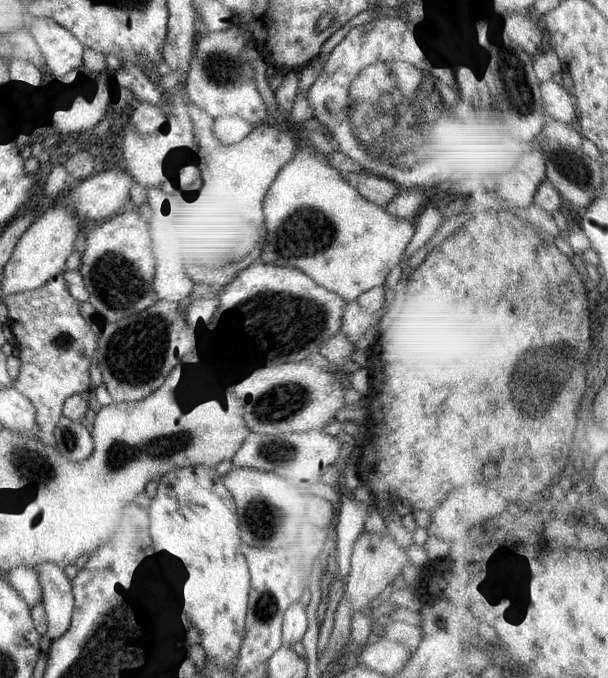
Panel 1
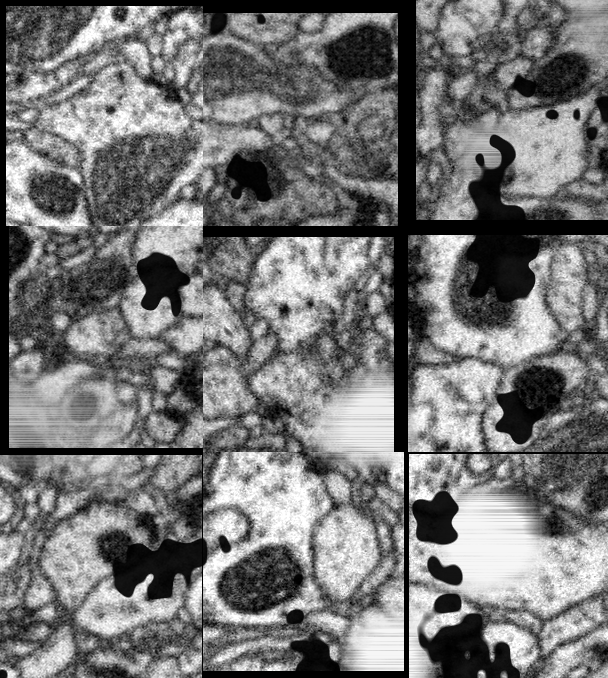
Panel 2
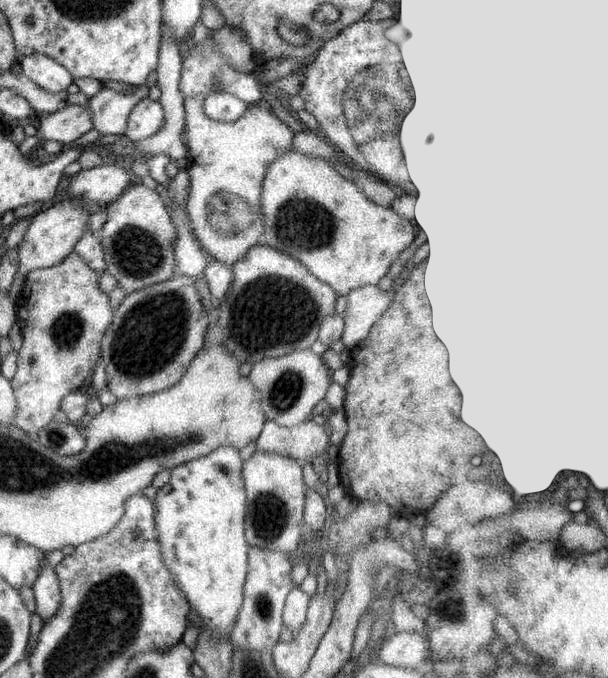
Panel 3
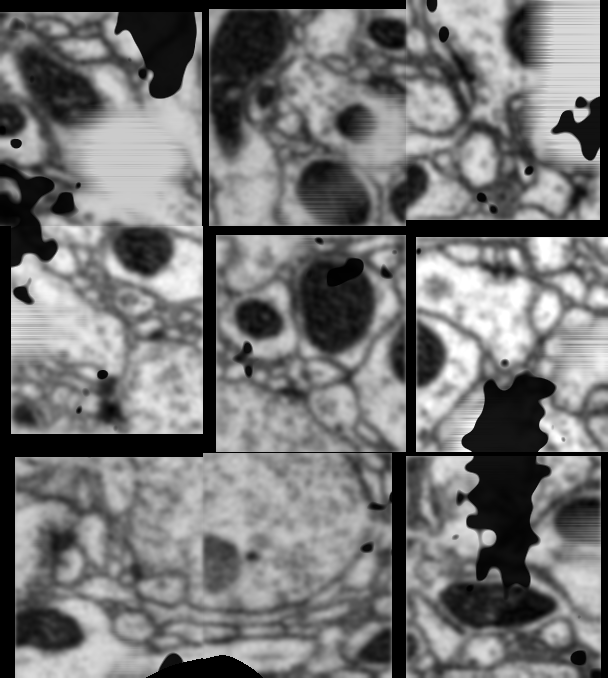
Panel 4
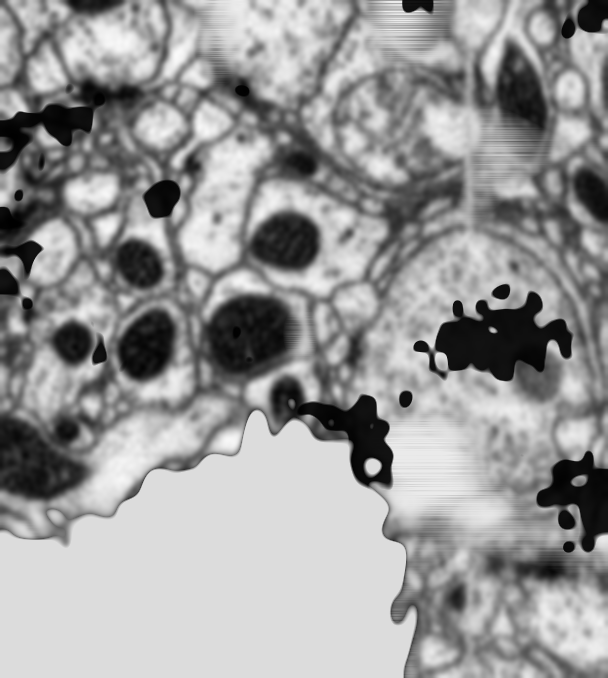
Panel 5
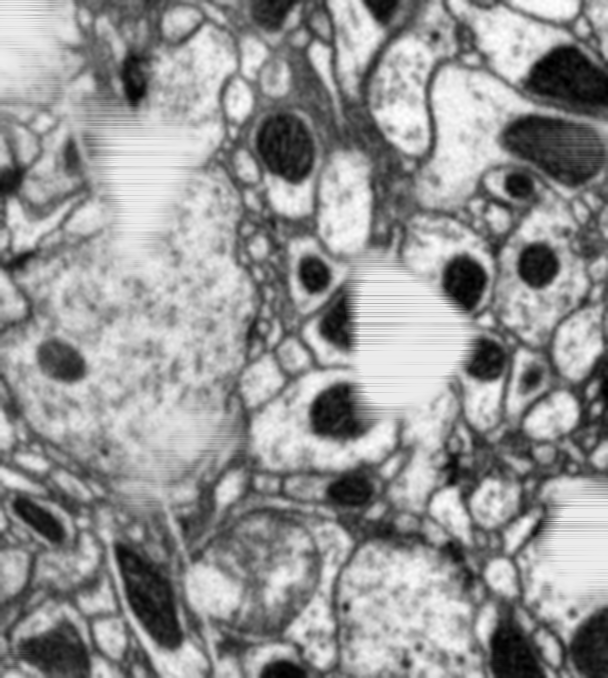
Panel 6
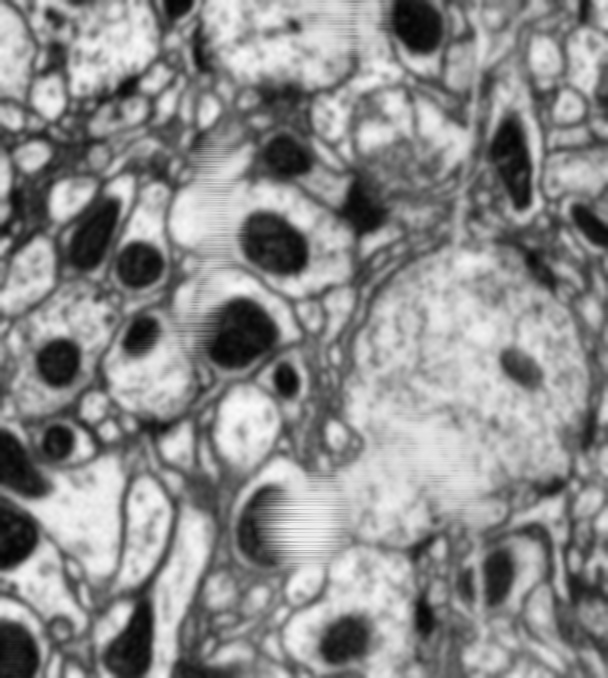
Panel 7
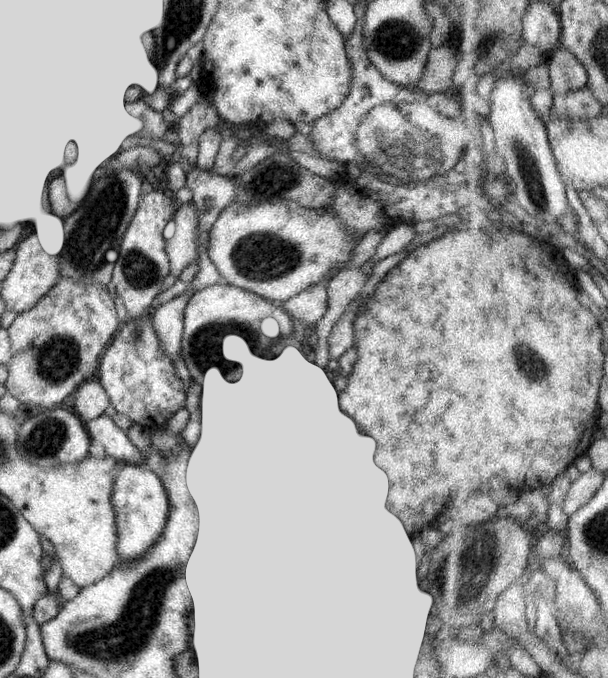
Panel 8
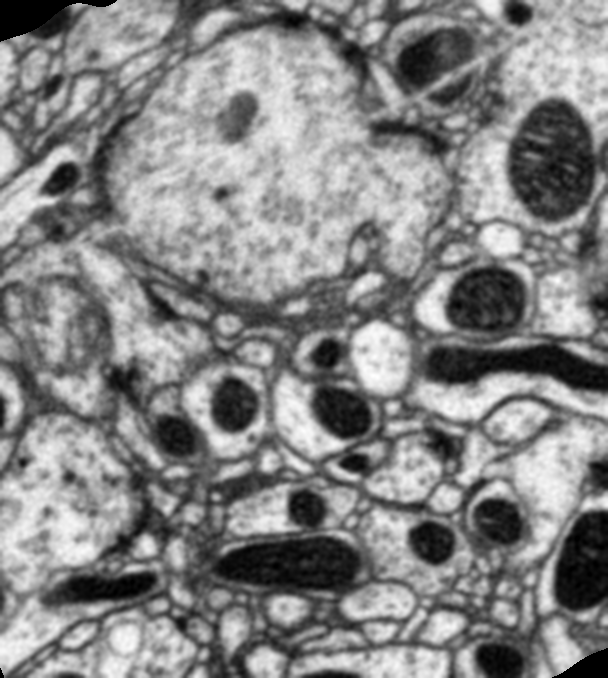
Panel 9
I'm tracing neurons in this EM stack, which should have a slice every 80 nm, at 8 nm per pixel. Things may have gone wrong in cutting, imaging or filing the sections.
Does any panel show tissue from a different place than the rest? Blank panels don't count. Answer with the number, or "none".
2

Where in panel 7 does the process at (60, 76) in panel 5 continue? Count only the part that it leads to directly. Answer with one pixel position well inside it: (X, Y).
(48, 95)

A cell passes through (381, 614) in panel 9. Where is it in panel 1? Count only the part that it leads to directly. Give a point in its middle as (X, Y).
(42, 251)

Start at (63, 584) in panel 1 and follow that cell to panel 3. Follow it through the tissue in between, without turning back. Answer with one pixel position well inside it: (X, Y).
(45, 588)

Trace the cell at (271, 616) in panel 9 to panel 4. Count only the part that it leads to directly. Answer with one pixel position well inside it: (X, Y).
(479, 157)

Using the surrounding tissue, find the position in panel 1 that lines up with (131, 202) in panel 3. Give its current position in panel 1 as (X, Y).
(116, 227)

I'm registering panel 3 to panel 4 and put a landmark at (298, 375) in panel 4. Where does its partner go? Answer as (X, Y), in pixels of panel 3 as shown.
(336, 343)

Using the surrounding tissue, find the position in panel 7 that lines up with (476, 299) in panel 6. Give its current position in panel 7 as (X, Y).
(130, 328)

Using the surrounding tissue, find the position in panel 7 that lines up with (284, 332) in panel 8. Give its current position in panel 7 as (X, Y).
(288, 332)

